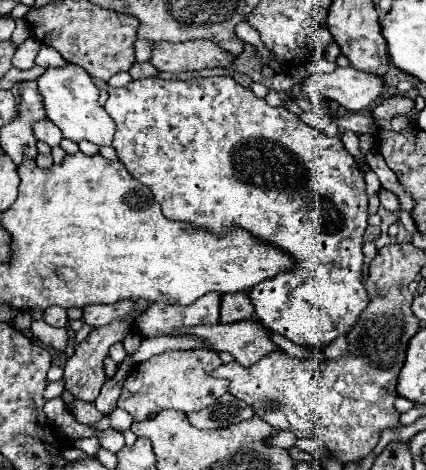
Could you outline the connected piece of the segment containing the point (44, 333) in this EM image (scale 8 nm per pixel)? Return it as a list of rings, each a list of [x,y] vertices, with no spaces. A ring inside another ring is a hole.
[[[34,320],[32,330],[42,344],[50,344],[52,348],[56,348],[58,351],[60,351],[60,348],[66,348],[66,344],[68,344],[66,330],[48,326],[44,320]]]

